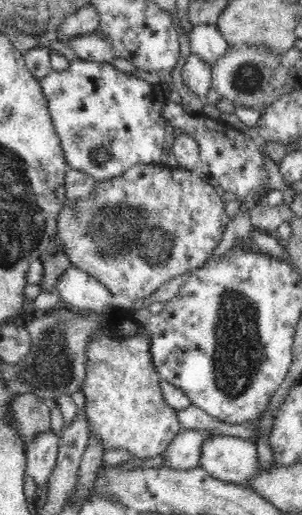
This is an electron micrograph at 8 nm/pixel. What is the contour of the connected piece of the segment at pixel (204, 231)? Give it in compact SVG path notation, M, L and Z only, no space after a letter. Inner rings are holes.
M162 163L133 165L122 175L113 177L110 180L97 181L94 186L94 191L92 191L92 194L88 195L88 197L76 199L76 201L72 201L72 203L65 203L65 207L60 211L56 223L56 245L66 252L66 256L68 256L71 265L95 277L112 292L112 295L122 295L122 297L128 297L128 299L134 299L134 301L148 299L148 297L154 295L154 293L158 291L158 288L162 287L167 281L182 275L182 273L196 270L211 259L211 256L217 251L221 241L220 239L222 239L222 235L224 235L228 223L231 221L230 217L226 214L224 203L225 202L216 194L214 186L202 182L202 180L196 177L196 174L190 170L180 167L170 168L170 166L163 165Z

